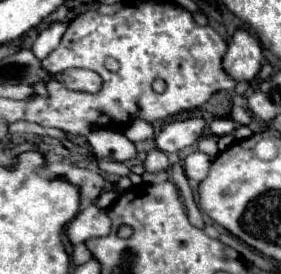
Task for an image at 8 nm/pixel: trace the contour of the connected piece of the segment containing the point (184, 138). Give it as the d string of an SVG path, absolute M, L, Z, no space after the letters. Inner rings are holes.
M202 118L170 122L168 126L162 128L160 136L156 136L156 144L162 152L180 152L182 148L190 148L200 140L202 128L204 128Z

